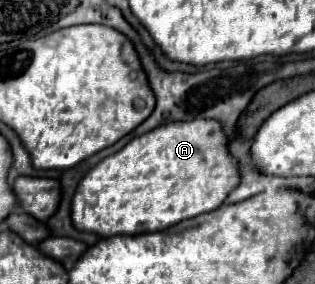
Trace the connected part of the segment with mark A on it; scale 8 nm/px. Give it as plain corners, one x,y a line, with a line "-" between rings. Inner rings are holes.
194,118
192,122
168,122
166,126
156,126
156,130
150,130
142,136
136,136
132,142
128,142
120,152
104,158
98,166
94,166
78,184
78,190
76,190
76,196
72,200
72,220
74,220
74,226
78,230
86,230
86,232
96,232
96,234
102,234
102,236
116,236
116,234
140,234
140,232
158,232
158,230
164,230
172,224
178,224
186,218
194,218
198,214
204,214
204,212
210,212
210,210
216,210
218,206
224,204
224,200
228,198
228,194
240,184
240,170
238,170
238,162
232,154
228,154
228,138
224,134
224,128
220,126
220,122
216,120
210,120
210,118

